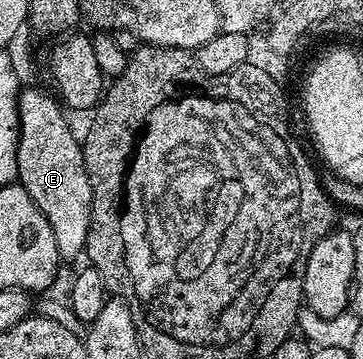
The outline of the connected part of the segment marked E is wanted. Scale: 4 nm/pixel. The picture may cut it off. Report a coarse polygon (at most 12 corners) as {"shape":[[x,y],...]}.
{"shape":[[18,94],[17,183],[63,261],[86,250],[92,186],[63,105]]}

